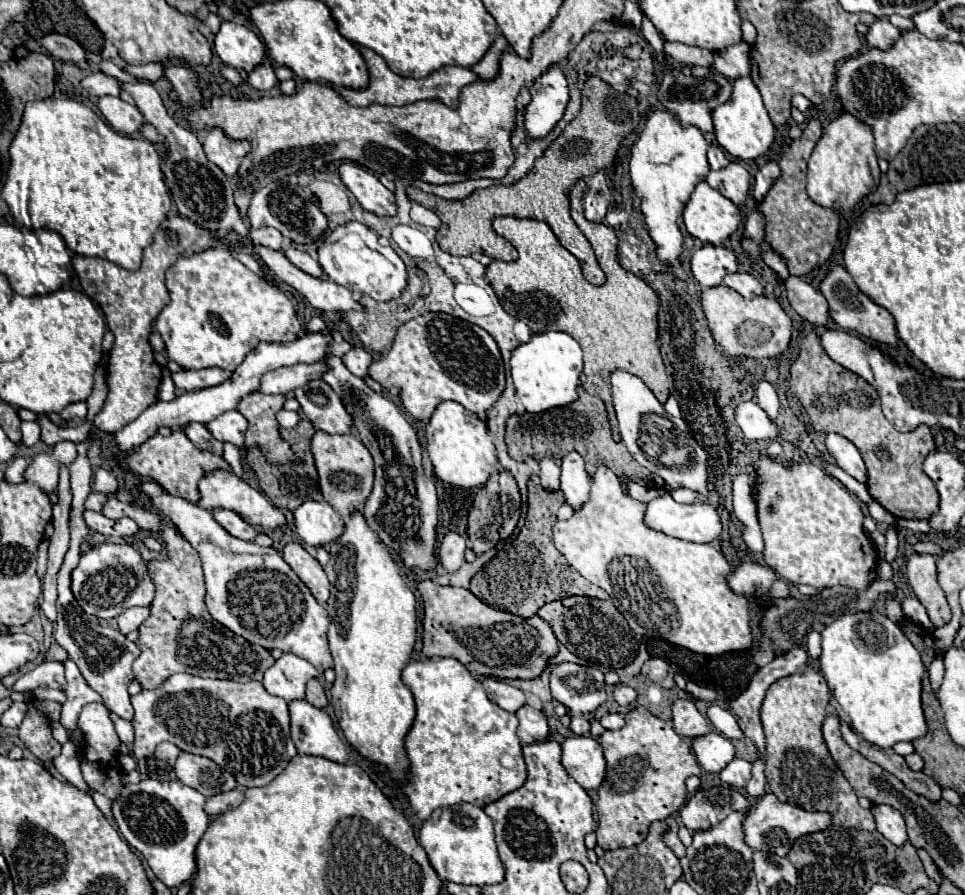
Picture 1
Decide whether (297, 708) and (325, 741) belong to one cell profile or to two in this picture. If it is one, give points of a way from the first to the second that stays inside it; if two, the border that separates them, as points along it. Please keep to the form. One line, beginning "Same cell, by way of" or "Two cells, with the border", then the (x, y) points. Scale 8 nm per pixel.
Same cell, by way of (308, 724)

